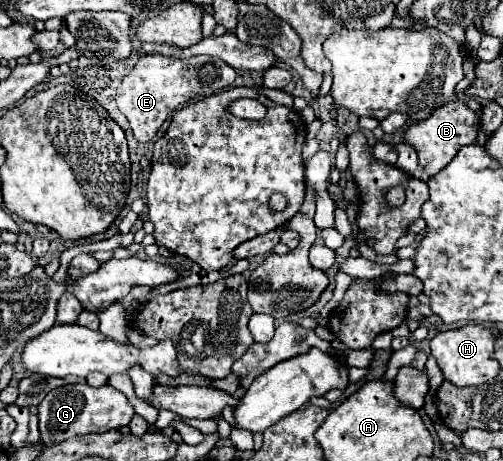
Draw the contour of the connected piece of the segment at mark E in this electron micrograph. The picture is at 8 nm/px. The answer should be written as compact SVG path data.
M146 54L118 86L116 104L128 118L134 138L138 142L150 142L174 110L180 110L194 98L204 98L226 90L232 86L234 78L236 70L218 58L192 56L188 60L180 60L164 54Z

